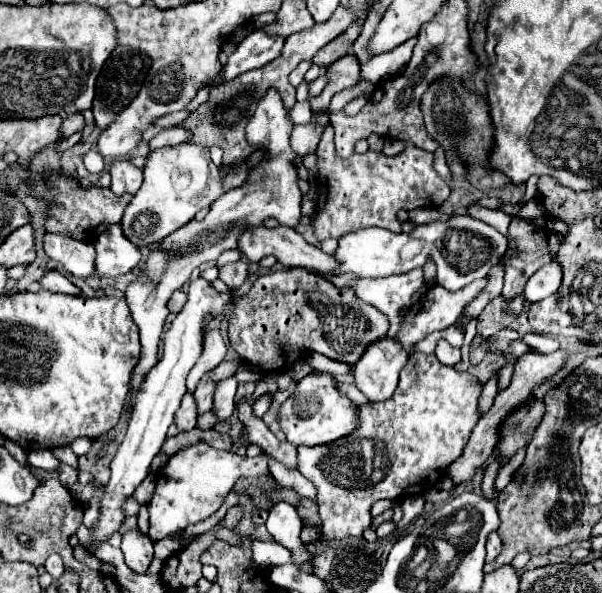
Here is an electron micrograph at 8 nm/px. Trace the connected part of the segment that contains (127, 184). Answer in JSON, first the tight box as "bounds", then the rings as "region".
{"bounds":[108,158,144,196],"region":[[[118,158],[110,164],[108,168],[110,176],[112,176],[112,184],[110,190],[120,196],[120,194],[136,194],[144,176],[142,176],[142,168],[136,168],[128,158]]]}

